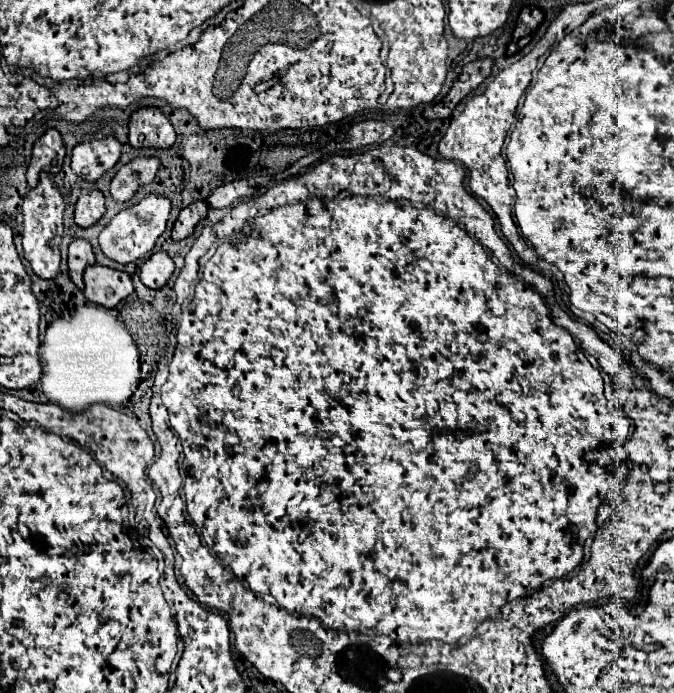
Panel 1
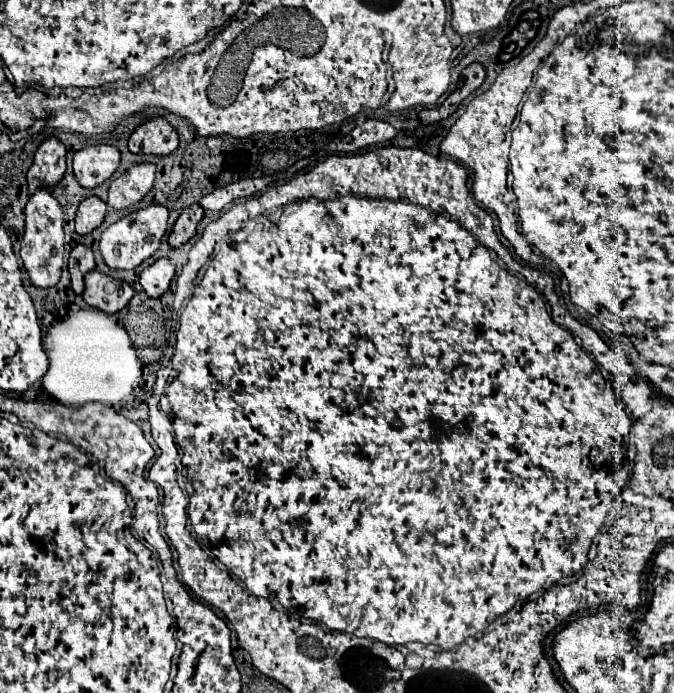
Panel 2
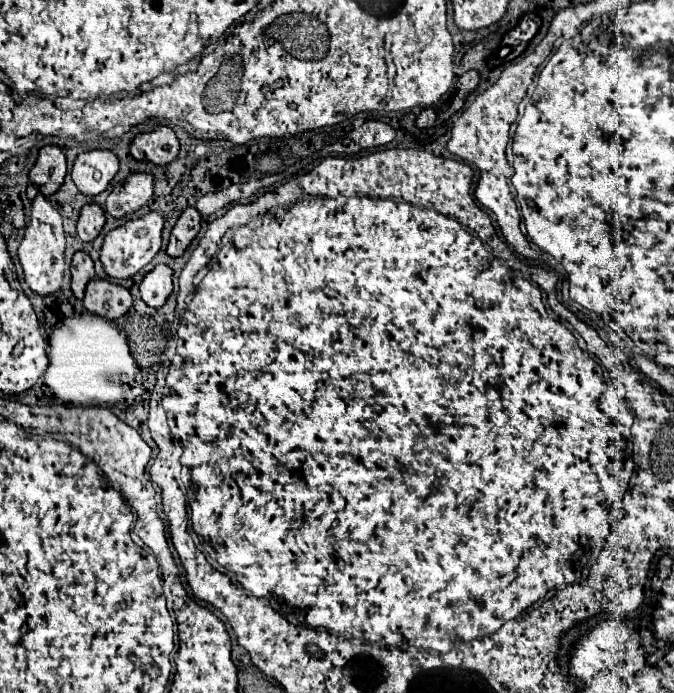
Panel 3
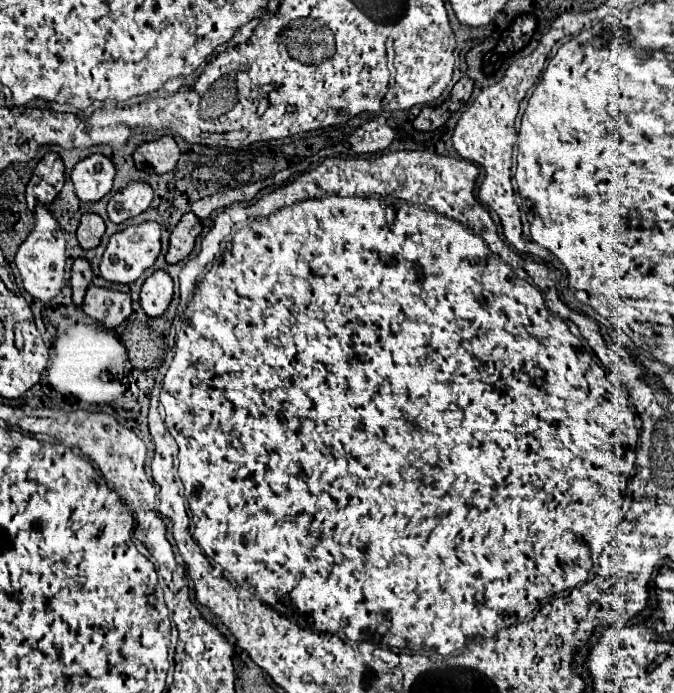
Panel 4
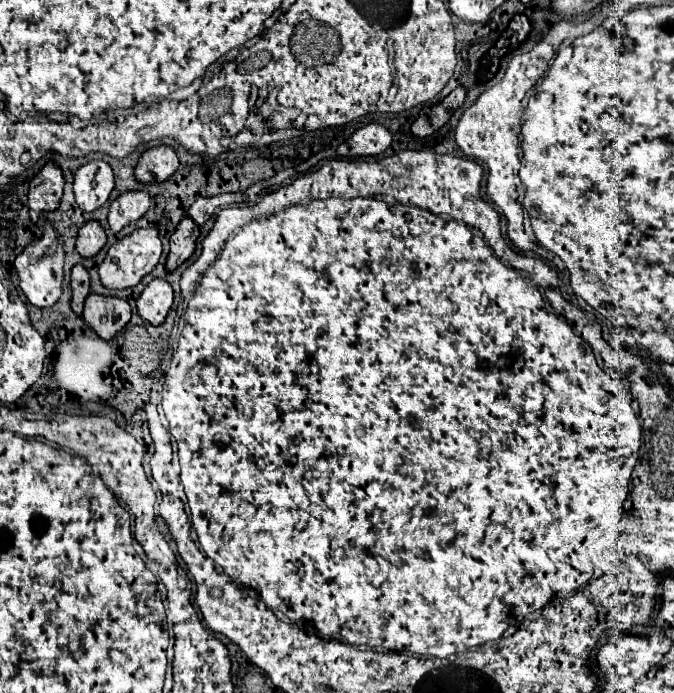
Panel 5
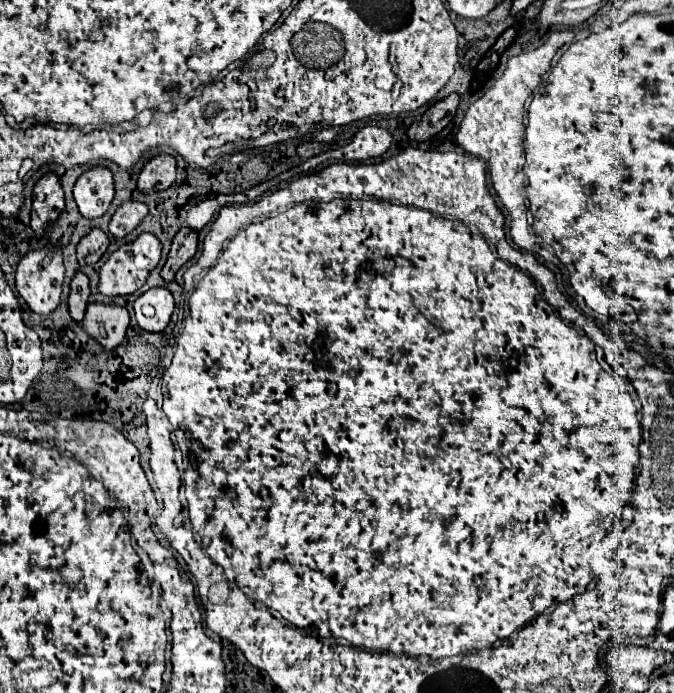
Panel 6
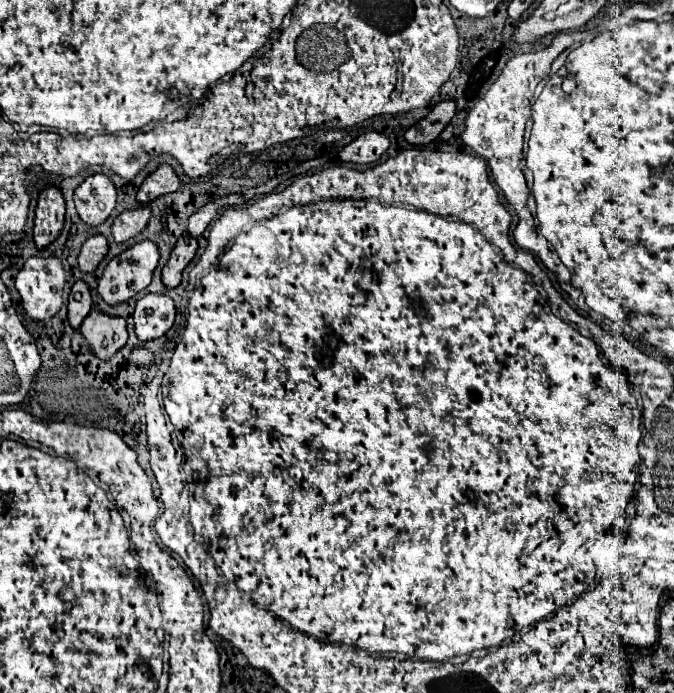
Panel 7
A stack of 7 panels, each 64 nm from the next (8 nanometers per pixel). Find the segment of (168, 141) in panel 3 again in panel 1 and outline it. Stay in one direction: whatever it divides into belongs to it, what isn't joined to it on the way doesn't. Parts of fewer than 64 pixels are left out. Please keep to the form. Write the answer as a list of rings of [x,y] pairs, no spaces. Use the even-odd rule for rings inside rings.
[[[142,108],[130,120],[130,146],[132,148],[172,148],[176,132],[168,118],[158,108]]]

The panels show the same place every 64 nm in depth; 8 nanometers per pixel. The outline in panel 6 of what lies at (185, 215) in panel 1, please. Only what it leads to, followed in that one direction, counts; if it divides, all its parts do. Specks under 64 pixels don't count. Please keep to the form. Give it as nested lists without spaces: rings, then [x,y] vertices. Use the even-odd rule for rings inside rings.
[[[182,228],[172,242],[168,262],[164,264],[164,268],[160,272],[162,278],[166,282],[174,282],[176,272],[196,254],[196,250],[198,250],[198,232],[192,228]]]

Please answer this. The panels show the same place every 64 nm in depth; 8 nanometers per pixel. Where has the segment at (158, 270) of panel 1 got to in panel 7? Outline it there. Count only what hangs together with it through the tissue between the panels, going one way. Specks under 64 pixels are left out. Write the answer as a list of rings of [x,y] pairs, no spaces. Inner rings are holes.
[[[146,294],[138,300],[132,318],[140,342],[162,338],[176,318],[174,300],[166,294]]]

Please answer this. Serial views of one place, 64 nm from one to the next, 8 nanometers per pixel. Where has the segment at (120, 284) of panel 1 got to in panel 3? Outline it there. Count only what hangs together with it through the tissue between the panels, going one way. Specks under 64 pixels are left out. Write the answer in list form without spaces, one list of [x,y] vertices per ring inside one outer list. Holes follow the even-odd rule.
[[[90,280],[86,286],[84,308],[106,320],[118,320],[132,306],[132,296],[126,288],[108,280]]]

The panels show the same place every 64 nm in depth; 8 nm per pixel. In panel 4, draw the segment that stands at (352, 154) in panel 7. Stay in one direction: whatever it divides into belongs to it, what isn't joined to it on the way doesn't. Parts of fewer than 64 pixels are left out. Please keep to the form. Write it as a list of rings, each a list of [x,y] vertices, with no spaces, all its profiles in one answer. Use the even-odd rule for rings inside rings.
[[[366,122],[350,134],[350,148],[354,154],[374,154],[386,150],[394,140],[394,130],[378,122]]]

